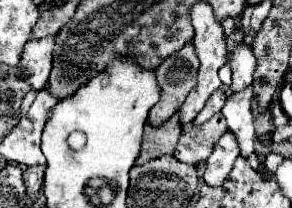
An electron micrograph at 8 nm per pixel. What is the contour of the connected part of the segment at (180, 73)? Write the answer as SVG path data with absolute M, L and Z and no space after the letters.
M193 43L185 45L179 53L167 57L155 69L157 83L161 87L161 99L149 111L149 123L153 127L165 123L173 113L177 113L179 103L183 103L183 99L195 85L197 69L199 69L199 59L195 55Z

